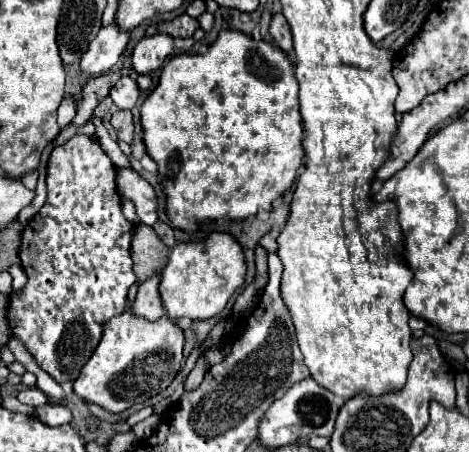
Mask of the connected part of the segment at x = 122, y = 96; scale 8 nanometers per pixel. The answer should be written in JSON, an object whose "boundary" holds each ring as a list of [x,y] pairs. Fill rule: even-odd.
{"boundary":[[[123,75],[113,87],[111,87],[111,93],[109,97],[113,99],[113,103],[117,105],[117,109],[125,109],[125,111],[131,111],[139,99],[139,87],[135,83],[133,77],[129,75]]]}

